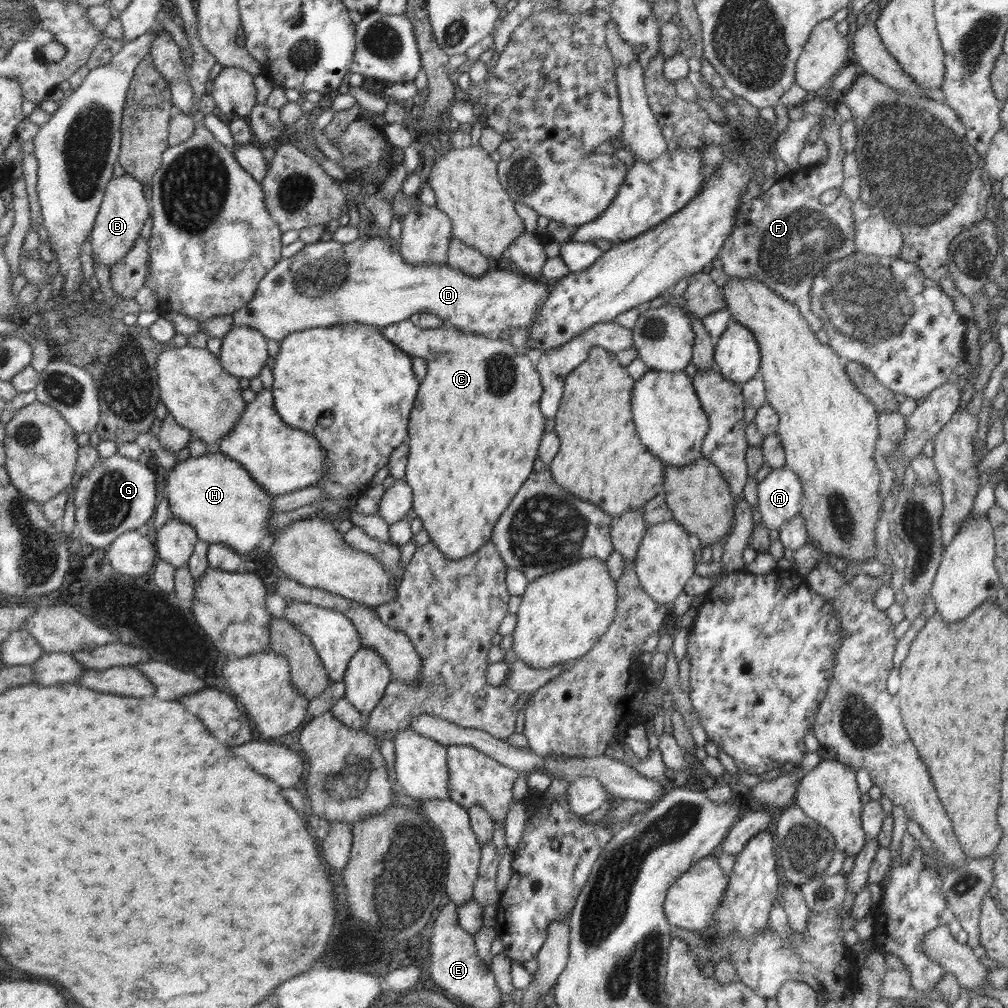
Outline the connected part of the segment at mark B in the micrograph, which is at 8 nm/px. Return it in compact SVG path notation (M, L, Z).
M124 173L114 176L105 186L106 190L99 206L98 216L89 235L91 242L92 258L94 263L111 268L122 260L128 250L134 246L140 237L143 225L148 220L148 202L144 197L143 184L132 175Z

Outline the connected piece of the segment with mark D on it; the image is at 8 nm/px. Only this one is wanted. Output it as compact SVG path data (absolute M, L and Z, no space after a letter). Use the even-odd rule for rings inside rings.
M326 230L319 241L305 244L298 254L278 261L259 282L252 300L231 314L233 324L253 328L266 338L280 342L291 332L309 328L346 323L362 323L368 327L381 328L409 319L418 313L428 313L439 316L443 322L451 322L457 330L470 330L470 333L484 334L496 339L500 332L508 331L509 328L528 330L548 296L549 287L552 287L552 283L544 279L530 279L505 269L473 277L448 264L407 263L399 250L378 236L362 235L346 244L332 239L333 235Z

